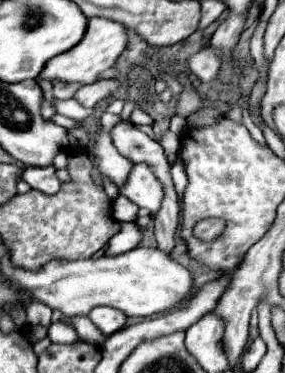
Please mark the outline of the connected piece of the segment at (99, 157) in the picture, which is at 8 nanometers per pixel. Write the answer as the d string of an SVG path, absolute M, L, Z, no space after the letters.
M109 112L103 113L101 117L101 133L95 139L95 147L91 149L91 155L95 157L95 163L97 163L99 171L103 175L107 175L109 179L113 179L121 187L125 183L133 163L129 159L125 159L123 155L119 155L117 149L113 147L113 143L111 143L109 131L119 121L122 121L119 115L113 115Z

